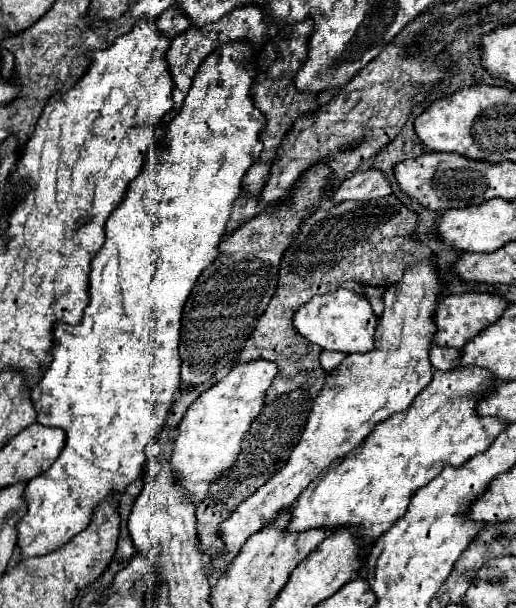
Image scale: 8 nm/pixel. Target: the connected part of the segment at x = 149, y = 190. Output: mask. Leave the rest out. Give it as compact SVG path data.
M223 45L223 49L219 49L219 53L213 53L211 57L207 57L207 61L203 61L203 65L199 67L199 73L195 73L195 77L193 77L191 89L183 101L179 115L173 117L173 121L169 123L169 127L165 131L165 139L163 139L161 147L155 147L151 153L153 155L151 167L143 169L139 173L139 177L129 185L121 205L109 215L109 219L105 223L105 243L93 255L93 261L91 261L89 305L85 307L83 321L79 325L61 323L55 327L55 335L53 335L55 339L53 339L53 351L51 351L53 361L47 367L47 371L43 373L37 387L33 387L31 401L37 411L37 423L47 425L47 427L61 427L65 431L65 447L63 447L61 455L57 457L57 461L51 465L51 469L47 469L41 477L35 477L25 485L23 499L27 503L27 513L17 523L17 531L19 531L17 545L21 549L21 559L41 557L41 555L47 555L47 553L63 547L71 537L81 533L91 523L91 517L101 501L107 501L109 497L125 493L125 489L139 477L139 473L143 469L145 447L157 437L159 429L165 425L167 413L173 405L175 395L179 393L179 383L181 383L179 381L179 365L181 365L181 361L179 361L179 313L183 311L183 301L187 301L187 297L189 297L197 277L203 273L203 269L207 265L211 265L211 261L215 261L215 257L219 253L217 245L225 237L225 227L227 227L227 221L231 215L233 201L241 193L241 179L247 173L247 169L261 155L259 131L265 127L265 119L263 119L263 113L259 113L253 107L253 99L249 95L251 73L255 73L255 55L251 53L249 45Z

